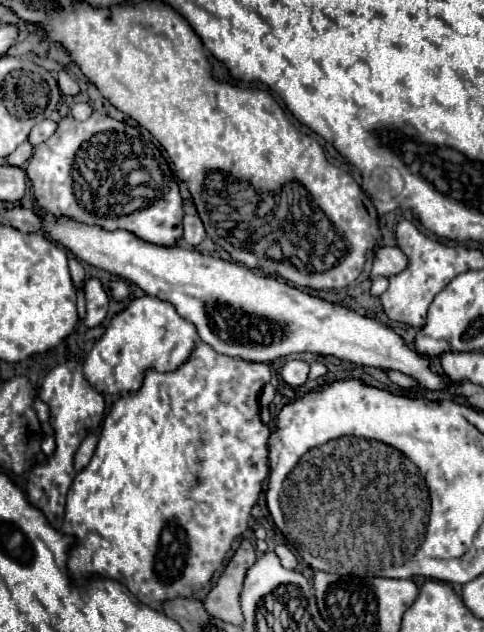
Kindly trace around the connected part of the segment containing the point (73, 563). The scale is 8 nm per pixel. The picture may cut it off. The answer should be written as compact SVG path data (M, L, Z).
M198 341L192 355L188 357L188 361L184 361L184 365L180 365L180 369L174 369L172 373L146 369L140 389L130 391L112 403L108 415L104 417L96 451L90 463L80 473L76 473L70 485L68 497L66 497L66 515L64 515L62 531L76 537L76 547L70 551L70 559L68 559L68 569L76 583L84 583L86 575L110 577L126 585L144 605L162 611L160 603L164 599L190 597L194 595L194 591L198 591L212 579L214 571L222 565L222 561L226 559L226 553L232 549L232 543L248 529L250 511L256 505L262 485L268 477L266 439L270 435L270 429L260 419L258 399L260 399L262 387L270 381L270 377L272 377L272 371L266 363L248 363L236 357L226 357L226 355L216 353L210 345Z

